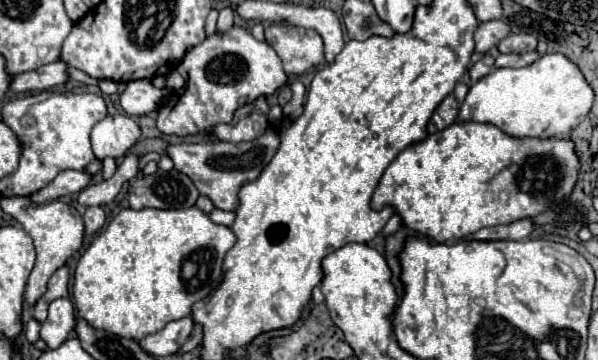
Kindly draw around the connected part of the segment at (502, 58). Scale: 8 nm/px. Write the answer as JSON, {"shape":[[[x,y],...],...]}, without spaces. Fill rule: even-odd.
{"shape":[[[533,50],[533,52],[525,52],[525,54],[499,54],[495,58],[495,66],[497,68],[503,68],[503,66],[509,66],[509,68],[521,68],[521,66],[529,66],[531,62],[535,62],[539,58],[539,52]]]}

